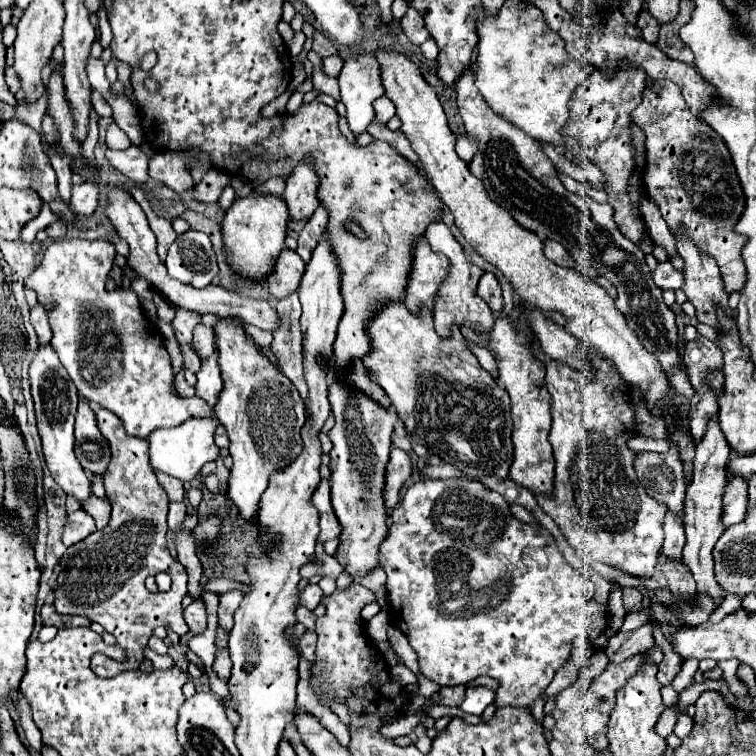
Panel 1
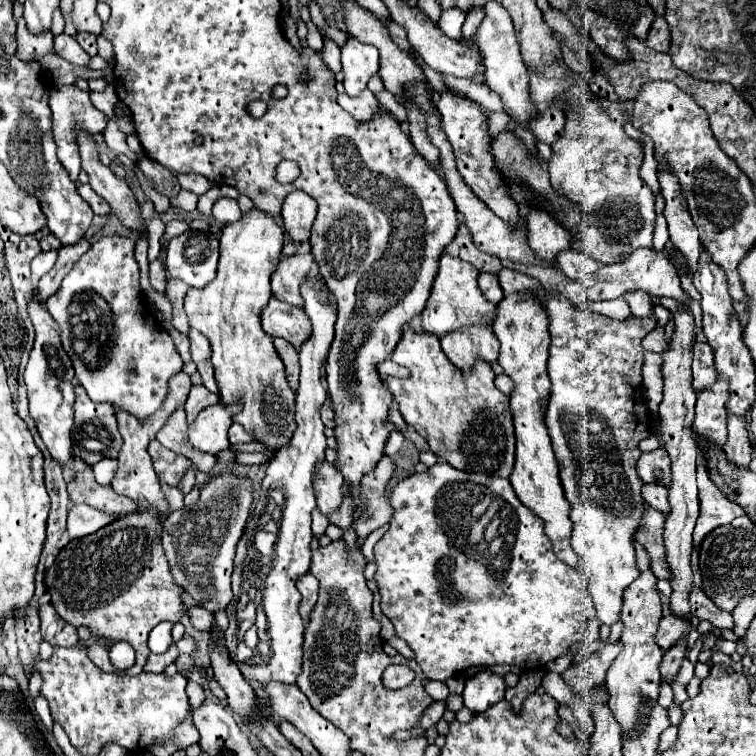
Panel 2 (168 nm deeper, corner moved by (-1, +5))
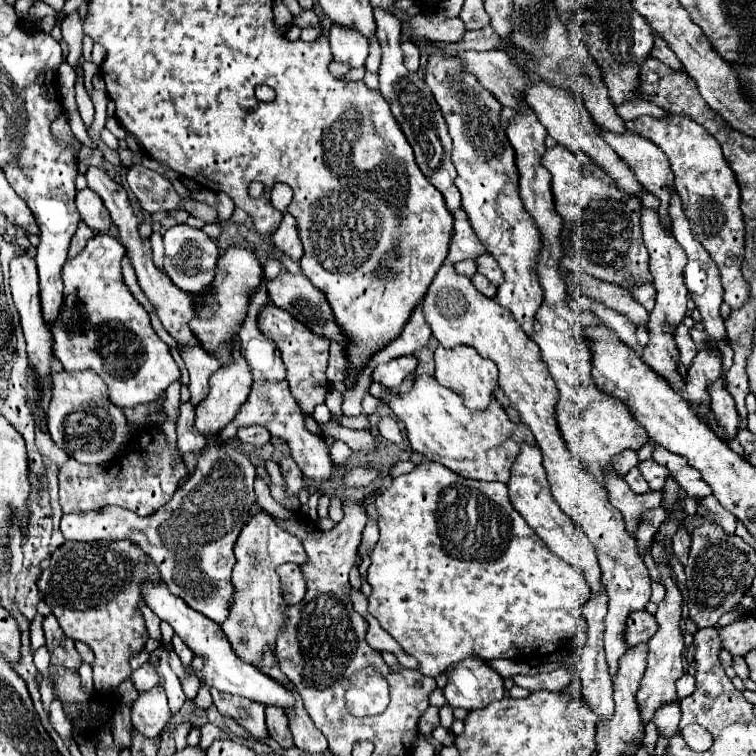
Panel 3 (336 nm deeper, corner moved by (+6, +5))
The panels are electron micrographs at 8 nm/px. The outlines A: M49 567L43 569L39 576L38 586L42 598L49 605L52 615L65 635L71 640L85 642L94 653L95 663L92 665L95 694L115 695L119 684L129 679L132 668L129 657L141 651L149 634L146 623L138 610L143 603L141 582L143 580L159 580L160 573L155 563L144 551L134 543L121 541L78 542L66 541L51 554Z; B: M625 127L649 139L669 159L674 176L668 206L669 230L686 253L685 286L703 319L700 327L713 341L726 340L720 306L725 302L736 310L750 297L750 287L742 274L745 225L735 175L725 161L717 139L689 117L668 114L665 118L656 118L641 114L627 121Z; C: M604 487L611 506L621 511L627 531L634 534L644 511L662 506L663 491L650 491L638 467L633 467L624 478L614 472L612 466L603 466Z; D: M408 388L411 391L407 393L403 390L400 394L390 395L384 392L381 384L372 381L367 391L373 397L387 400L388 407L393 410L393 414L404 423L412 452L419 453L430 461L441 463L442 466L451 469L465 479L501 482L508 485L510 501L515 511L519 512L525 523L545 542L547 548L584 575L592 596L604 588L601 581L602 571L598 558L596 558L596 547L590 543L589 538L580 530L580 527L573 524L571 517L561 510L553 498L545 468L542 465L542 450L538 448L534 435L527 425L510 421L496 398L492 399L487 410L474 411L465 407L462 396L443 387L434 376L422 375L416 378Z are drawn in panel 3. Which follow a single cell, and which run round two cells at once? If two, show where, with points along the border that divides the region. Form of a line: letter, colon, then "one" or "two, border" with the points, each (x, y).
A: one
B: two, border (673, 187), (681, 201), (692, 236), (716, 264), (724, 301)
C: two, border (624, 477), (624, 481), (634, 492), (645, 493), (649, 489)
D: two, border (537, 447), (525, 443), (520, 447), (510, 468), (509, 480), (506, 484)

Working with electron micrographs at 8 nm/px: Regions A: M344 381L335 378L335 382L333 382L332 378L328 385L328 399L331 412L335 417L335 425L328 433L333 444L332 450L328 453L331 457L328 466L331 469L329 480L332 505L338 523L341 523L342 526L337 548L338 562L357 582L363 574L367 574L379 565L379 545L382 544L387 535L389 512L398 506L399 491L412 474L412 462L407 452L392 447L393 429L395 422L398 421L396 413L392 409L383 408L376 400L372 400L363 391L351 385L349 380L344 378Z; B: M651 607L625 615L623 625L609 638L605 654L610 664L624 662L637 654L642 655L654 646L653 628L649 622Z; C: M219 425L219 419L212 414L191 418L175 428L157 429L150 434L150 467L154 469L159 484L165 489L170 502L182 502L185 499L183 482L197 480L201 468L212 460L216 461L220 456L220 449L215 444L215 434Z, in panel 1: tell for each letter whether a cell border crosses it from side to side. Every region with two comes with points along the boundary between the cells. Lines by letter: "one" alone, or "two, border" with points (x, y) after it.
A: two, border (392, 447), (384, 468), (383, 487), (384, 506), (389, 511)
B: two, border (649, 622), (630, 631), (618, 631)
C: two, border (155, 471), (160, 470), (173, 477), (177, 477), (182, 482)

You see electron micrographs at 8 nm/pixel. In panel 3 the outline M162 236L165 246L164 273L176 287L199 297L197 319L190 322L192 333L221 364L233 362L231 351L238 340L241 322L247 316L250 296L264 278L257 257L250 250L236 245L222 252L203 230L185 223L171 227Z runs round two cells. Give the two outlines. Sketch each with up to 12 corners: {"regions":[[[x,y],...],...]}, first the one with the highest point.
{"regions":[[[185,223],[162,236],[163,268],[182,291],[212,288],[222,253]],[[221,253],[190,329],[221,364],[264,278],[255,254]]]}

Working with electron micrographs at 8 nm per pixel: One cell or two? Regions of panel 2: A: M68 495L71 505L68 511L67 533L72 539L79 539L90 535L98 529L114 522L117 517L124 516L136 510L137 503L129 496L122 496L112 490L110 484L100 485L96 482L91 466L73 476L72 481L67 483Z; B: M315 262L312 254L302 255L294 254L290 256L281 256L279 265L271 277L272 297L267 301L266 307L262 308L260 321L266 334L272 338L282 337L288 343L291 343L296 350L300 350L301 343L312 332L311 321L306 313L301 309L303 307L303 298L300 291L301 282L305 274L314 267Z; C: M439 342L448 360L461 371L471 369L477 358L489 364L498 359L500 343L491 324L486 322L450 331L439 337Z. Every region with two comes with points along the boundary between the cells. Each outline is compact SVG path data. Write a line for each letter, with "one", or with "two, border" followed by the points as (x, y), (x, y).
A: two, border (71, 504), (83, 502), (103, 512), (119, 515)
B: two, border (272, 296), (276, 296), (300, 308)
C: one

